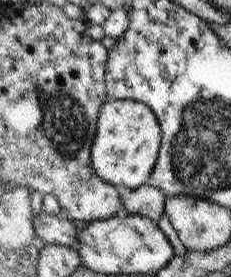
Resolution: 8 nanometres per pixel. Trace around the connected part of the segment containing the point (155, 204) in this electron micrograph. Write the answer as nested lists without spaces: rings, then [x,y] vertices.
[[[150,183],[133,190],[125,199],[124,205],[127,213],[141,214],[160,221],[161,217],[167,214],[167,200],[166,194]]]

